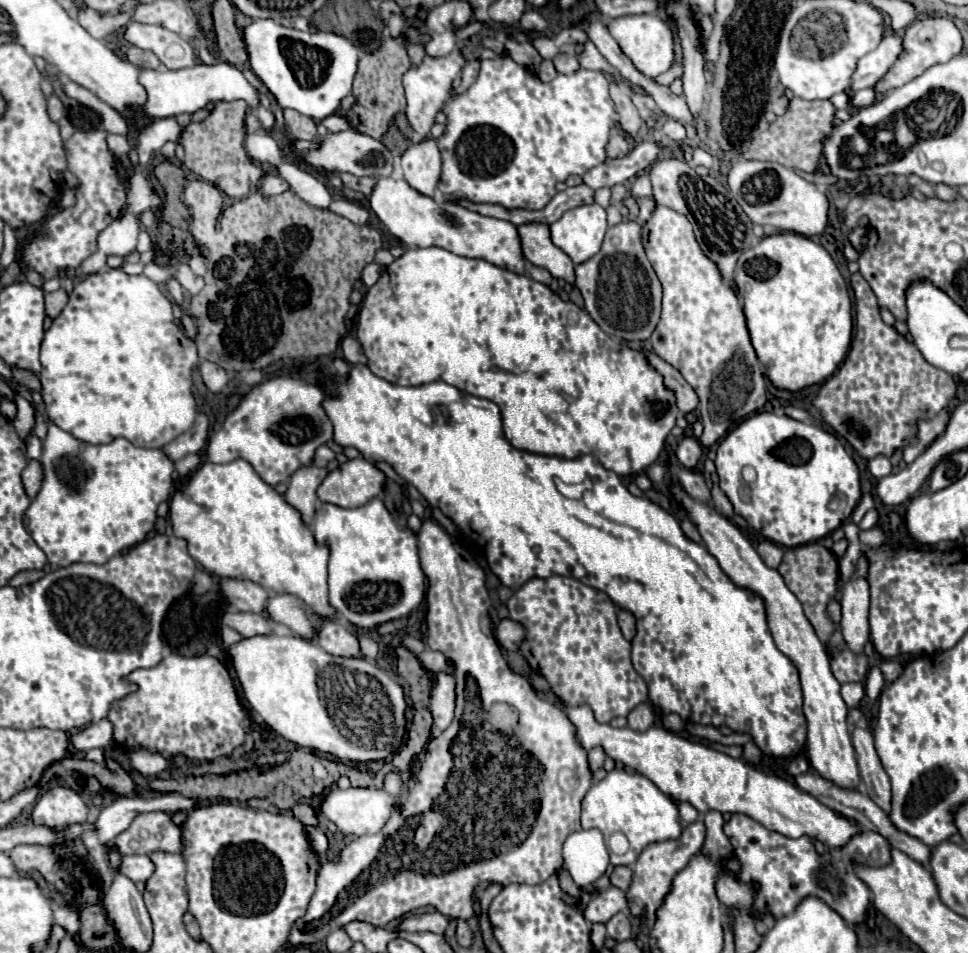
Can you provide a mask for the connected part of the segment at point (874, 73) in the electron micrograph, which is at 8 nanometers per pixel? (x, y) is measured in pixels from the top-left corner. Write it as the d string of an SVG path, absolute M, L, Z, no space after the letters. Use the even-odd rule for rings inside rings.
M890 34L886 36L876 50L866 54L864 58L858 60L856 72L852 74L852 84L850 90L856 92L860 88L872 88L898 60L902 52L902 36Z

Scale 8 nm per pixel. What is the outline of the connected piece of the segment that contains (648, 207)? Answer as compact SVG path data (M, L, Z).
M651 196L643 198L639 204L639 216L636 222L638 222L640 226L643 226L650 219L655 207L656 202Z

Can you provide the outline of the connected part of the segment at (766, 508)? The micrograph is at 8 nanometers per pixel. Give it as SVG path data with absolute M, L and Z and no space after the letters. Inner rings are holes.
M758 412L746 418L738 428L734 428L718 446L716 472L720 476L720 488L752 528L756 528L768 540L782 546L800 546L816 542L848 520L860 502L860 474L856 462L846 454L844 446L832 434L798 422L790 416L776 416L772 412ZM752 466L756 470L756 480L746 482L742 478L742 468Z

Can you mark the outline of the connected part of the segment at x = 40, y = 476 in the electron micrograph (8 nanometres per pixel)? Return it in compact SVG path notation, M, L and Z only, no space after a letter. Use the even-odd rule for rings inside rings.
M30 460L28 466L22 472L22 484L24 484L24 490L26 490L28 498L34 498L38 494L40 486L42 486L42 480L44 480L44 472L40 468L40 462Z

